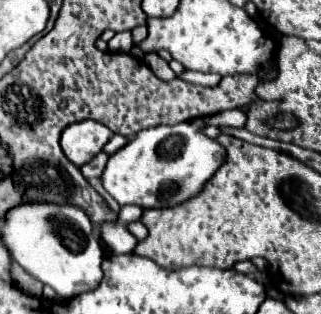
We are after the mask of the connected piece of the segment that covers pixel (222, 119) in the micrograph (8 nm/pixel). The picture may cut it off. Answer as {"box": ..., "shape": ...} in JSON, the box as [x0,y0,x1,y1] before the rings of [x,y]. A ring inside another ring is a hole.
{"box":[203,108,245,128],"shape":[[[233,108],[233,110],[225,110],[225,112],[219,112],[219,114],[213,114],[213,116],[207,116],[203,118],[203,122],[207,126],[237,126],[241,128],[245,124],[245,112],[239,110],[239,108]]]}

